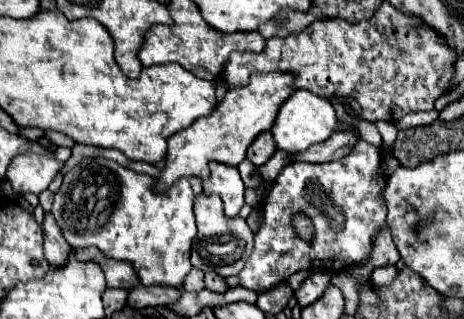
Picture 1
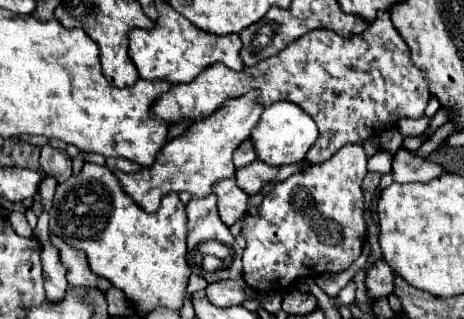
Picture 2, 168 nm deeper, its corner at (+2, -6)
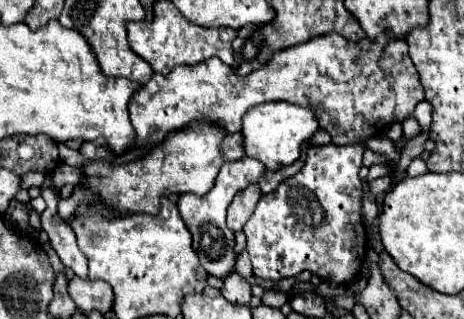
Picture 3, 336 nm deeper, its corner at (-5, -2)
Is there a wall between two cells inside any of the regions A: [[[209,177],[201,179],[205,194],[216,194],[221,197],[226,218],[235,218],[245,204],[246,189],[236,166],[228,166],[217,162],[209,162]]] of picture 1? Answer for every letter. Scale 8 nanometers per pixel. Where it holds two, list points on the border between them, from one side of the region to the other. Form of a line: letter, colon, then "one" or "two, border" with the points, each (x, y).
A: one

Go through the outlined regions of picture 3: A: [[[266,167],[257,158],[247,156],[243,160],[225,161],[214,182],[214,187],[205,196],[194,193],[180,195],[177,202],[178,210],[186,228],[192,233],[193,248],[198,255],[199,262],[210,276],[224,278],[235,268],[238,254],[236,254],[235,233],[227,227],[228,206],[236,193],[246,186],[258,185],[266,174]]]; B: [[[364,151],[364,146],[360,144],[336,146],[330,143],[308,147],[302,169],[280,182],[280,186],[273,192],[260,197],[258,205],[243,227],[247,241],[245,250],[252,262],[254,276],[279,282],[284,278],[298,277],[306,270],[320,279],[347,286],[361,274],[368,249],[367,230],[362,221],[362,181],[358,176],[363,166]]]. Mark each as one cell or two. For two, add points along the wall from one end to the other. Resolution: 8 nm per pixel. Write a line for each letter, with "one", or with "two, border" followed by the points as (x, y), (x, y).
A: one
B: one

